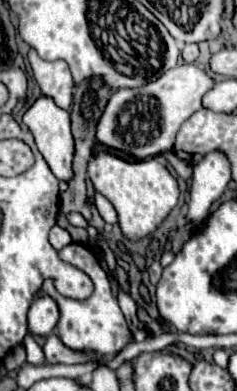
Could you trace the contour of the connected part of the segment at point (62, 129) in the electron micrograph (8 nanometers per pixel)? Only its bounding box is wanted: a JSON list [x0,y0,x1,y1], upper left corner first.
[23,96,75,182]

